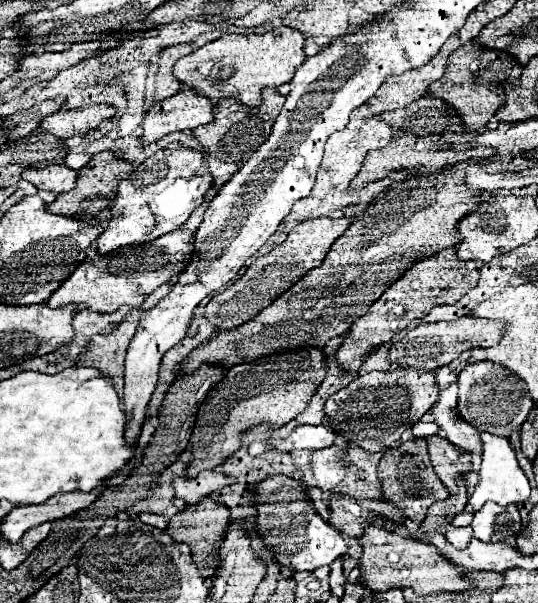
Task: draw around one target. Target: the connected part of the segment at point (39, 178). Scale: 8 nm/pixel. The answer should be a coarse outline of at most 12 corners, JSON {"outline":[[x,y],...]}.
{"outline":[[66,165],[26,169],[22,179],[56,193],[74,189],[78,173]]}

